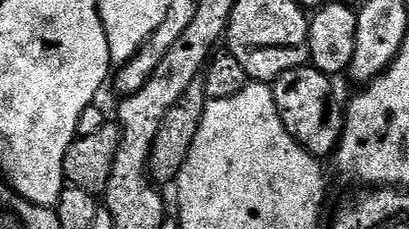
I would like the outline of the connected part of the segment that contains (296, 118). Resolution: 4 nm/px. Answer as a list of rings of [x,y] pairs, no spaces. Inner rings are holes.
[[[305,65],[282,73],[282,77],[271,84],[282,125],[286,125],[290,137],[298,141],[302,150],[317,157],[331,156],[339,147],[340,134],[344,131],[346,103],[332,92],[332,83],[333,76],[322,73],[314,66]]]

